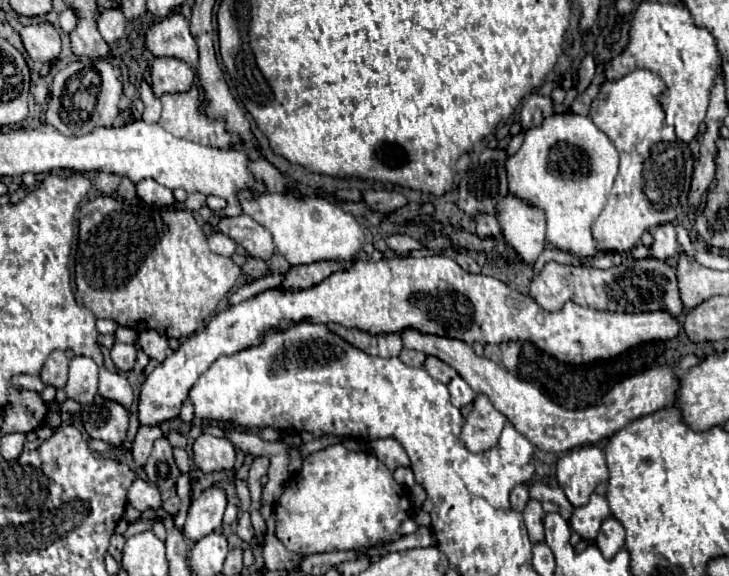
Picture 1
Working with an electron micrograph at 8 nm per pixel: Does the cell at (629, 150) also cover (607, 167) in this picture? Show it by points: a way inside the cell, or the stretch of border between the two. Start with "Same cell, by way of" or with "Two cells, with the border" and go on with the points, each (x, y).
Two cells, with the border (589, 116), (594, 125), (608, 135), (619, 153), (618, 174), (614, 179), (606, 206), (595, 221)

